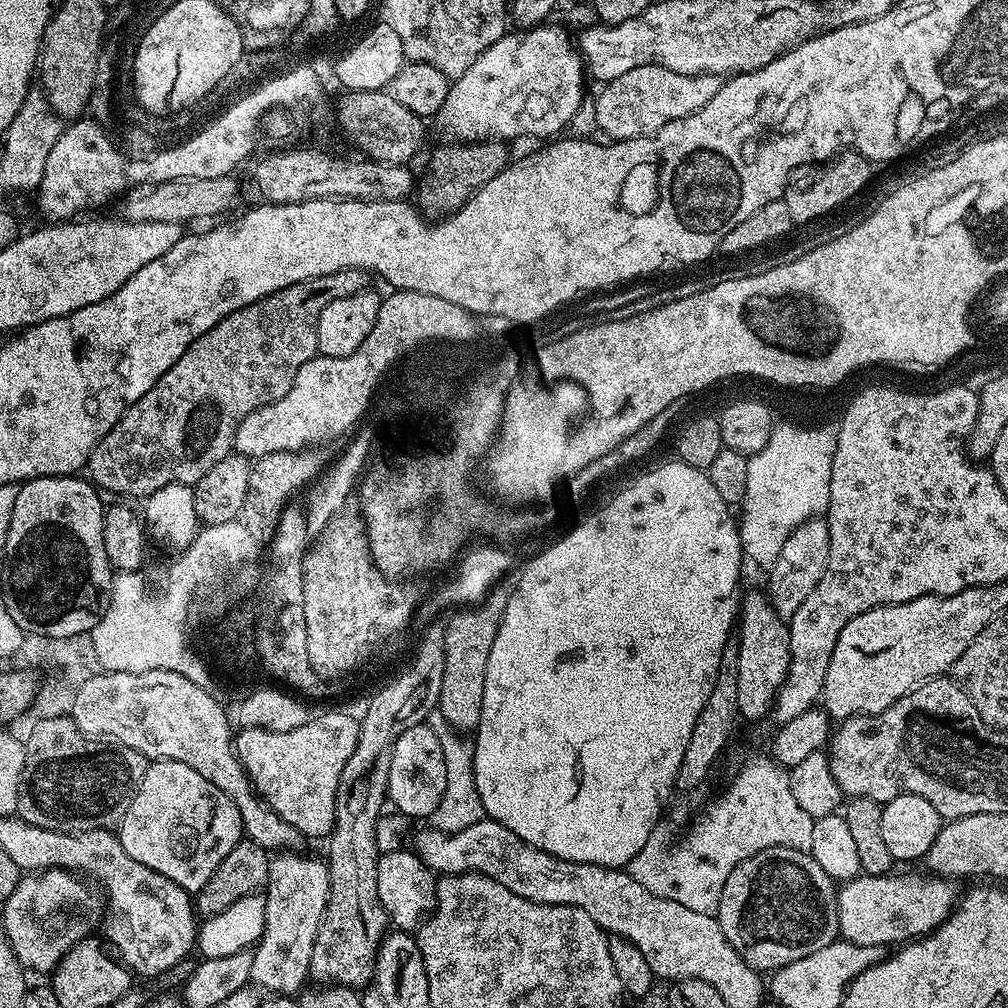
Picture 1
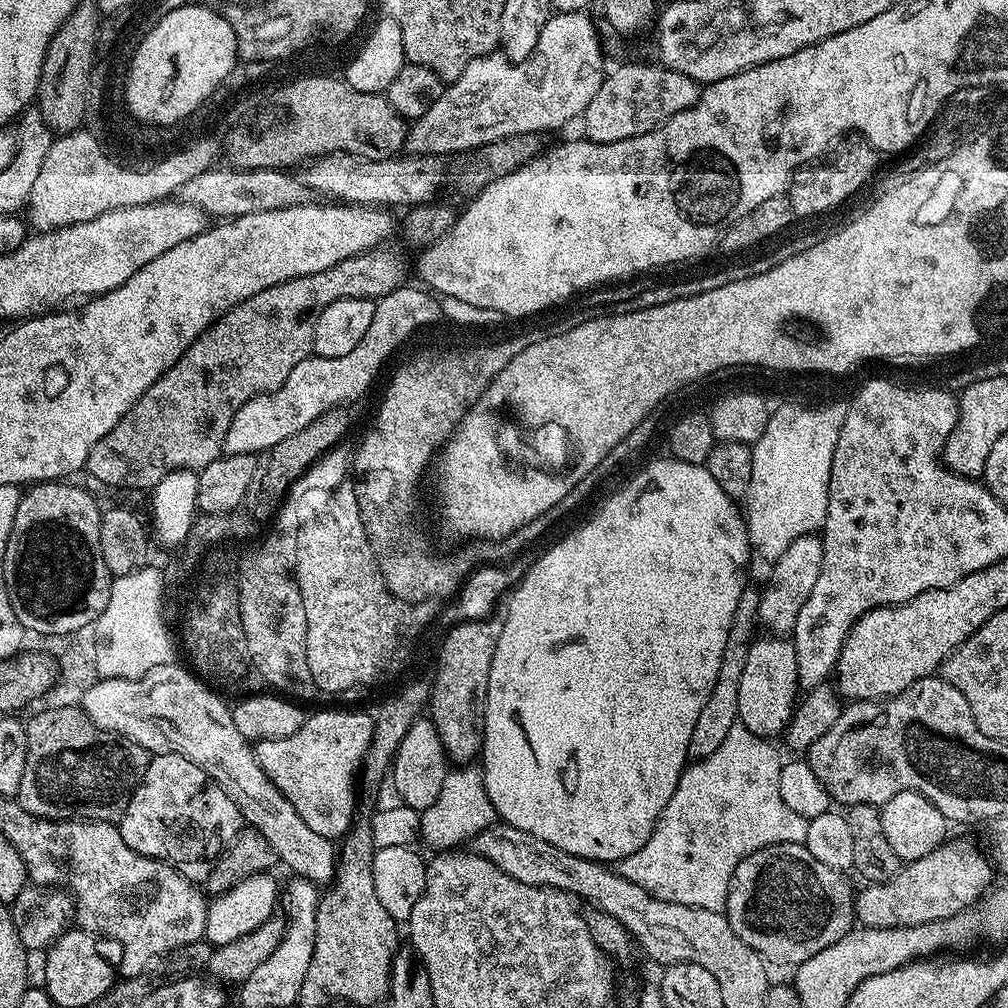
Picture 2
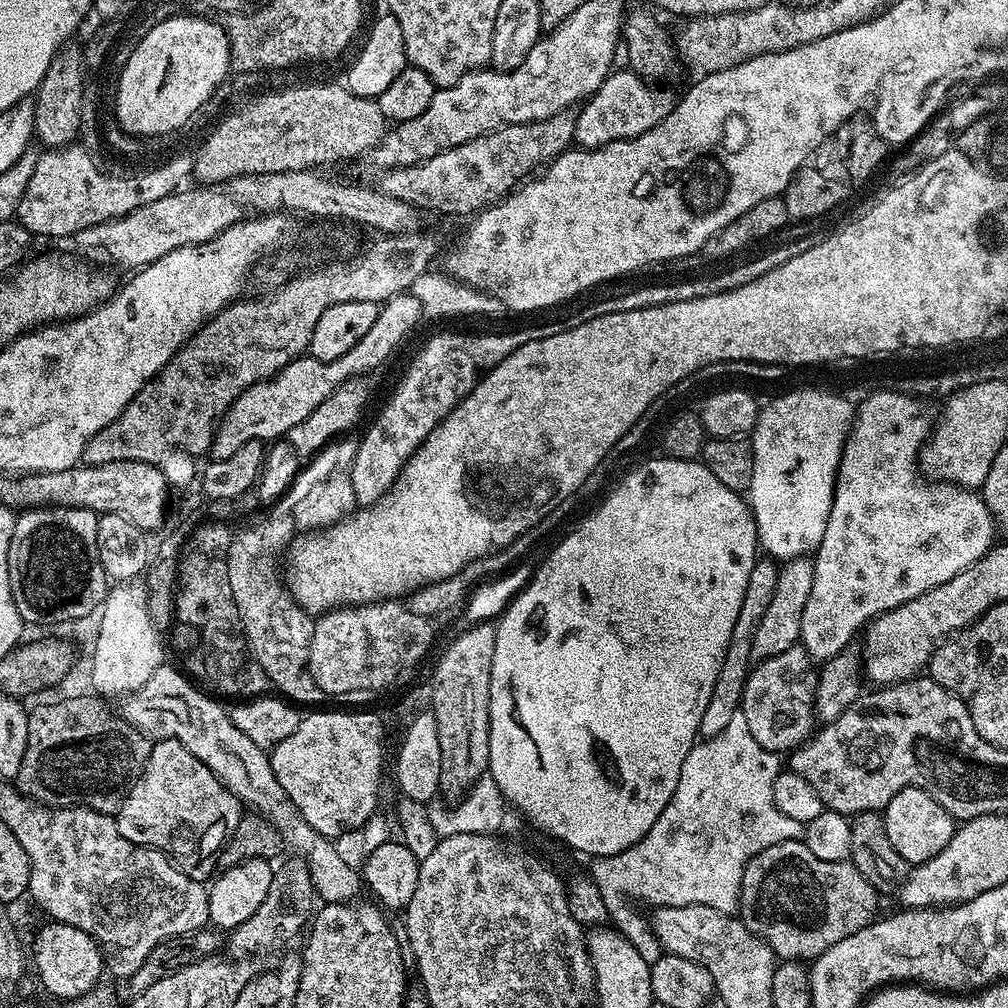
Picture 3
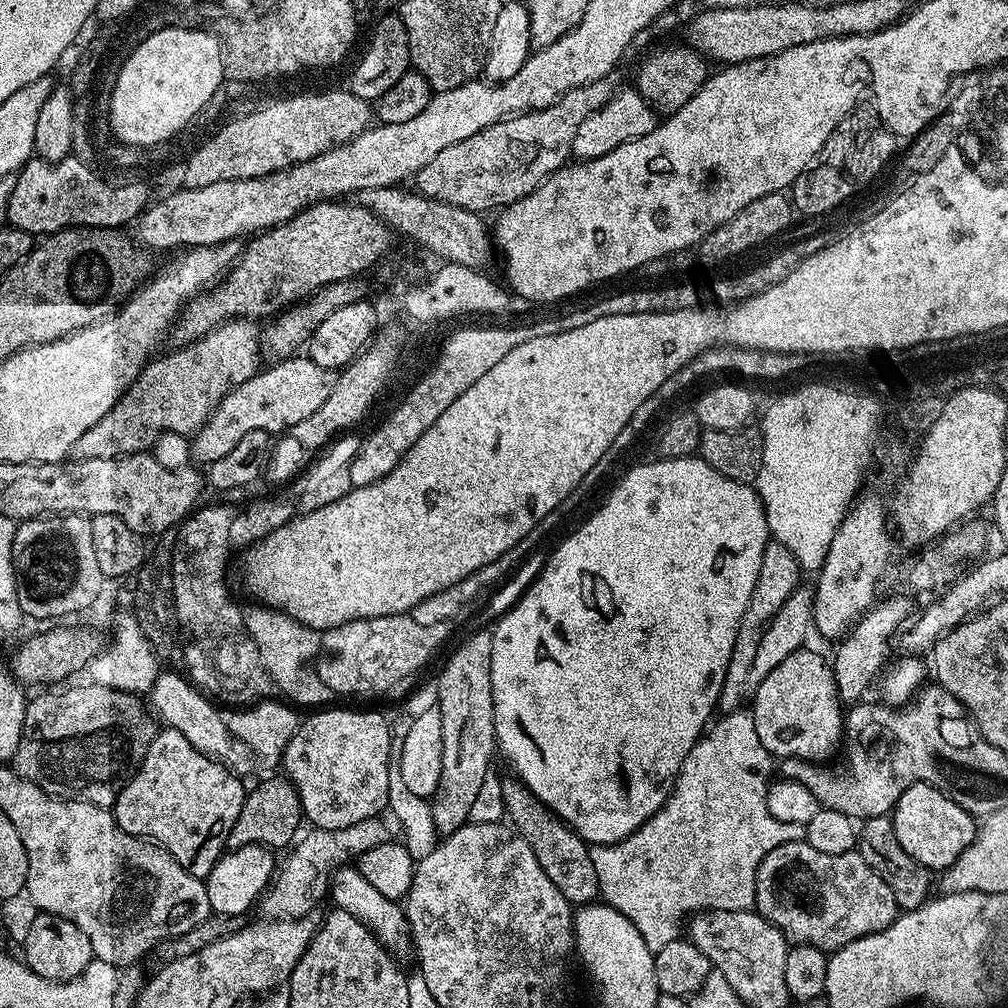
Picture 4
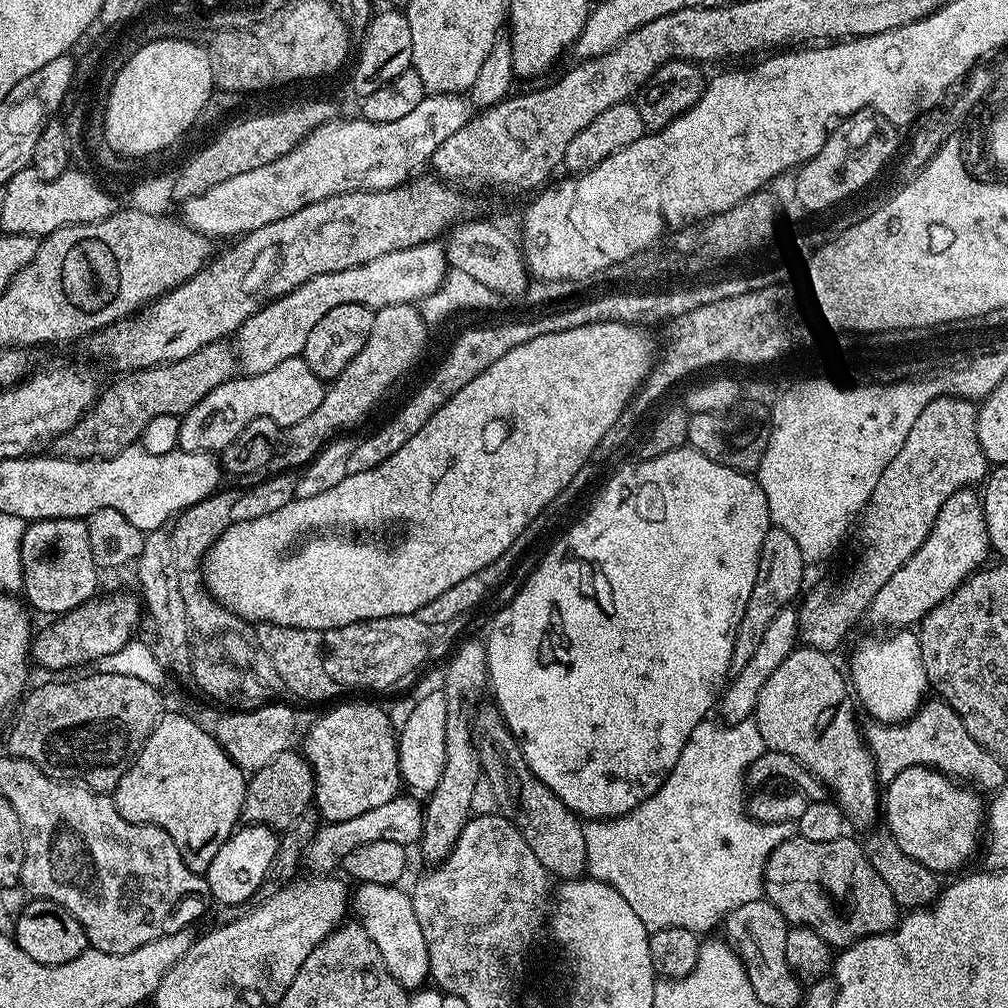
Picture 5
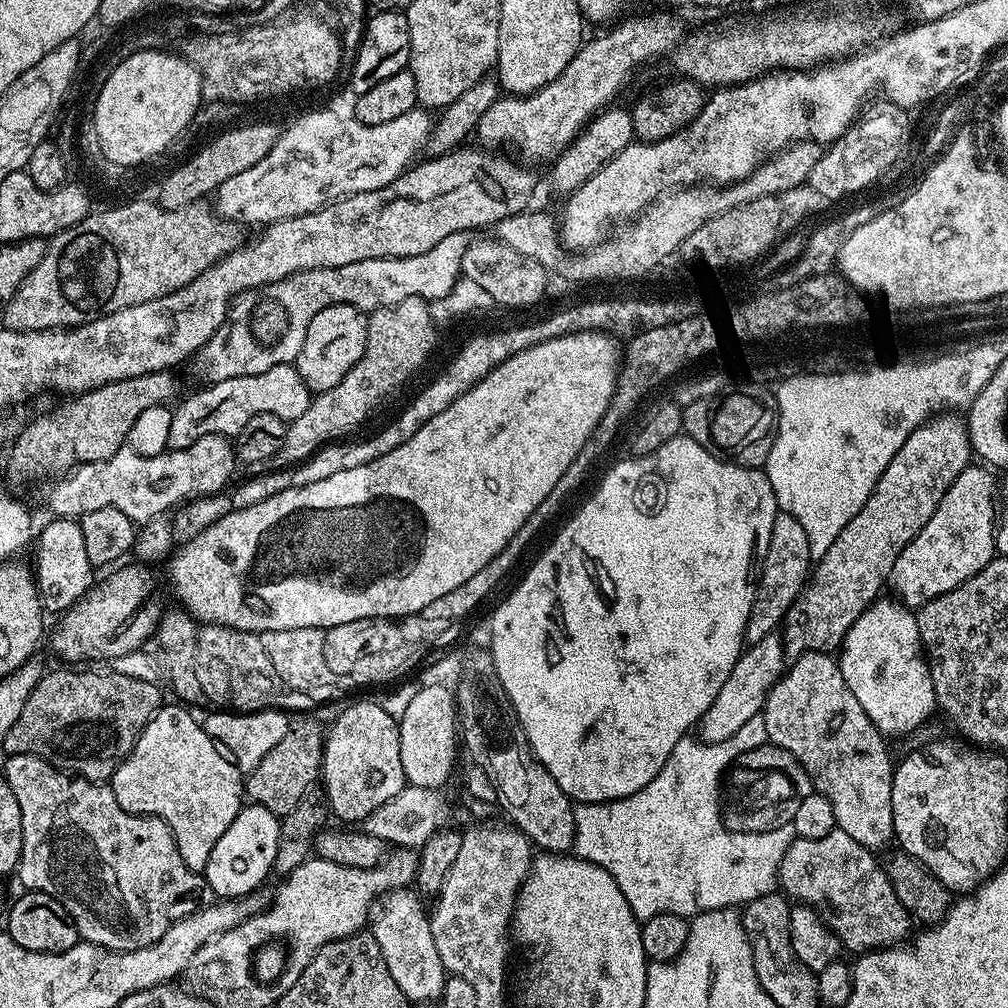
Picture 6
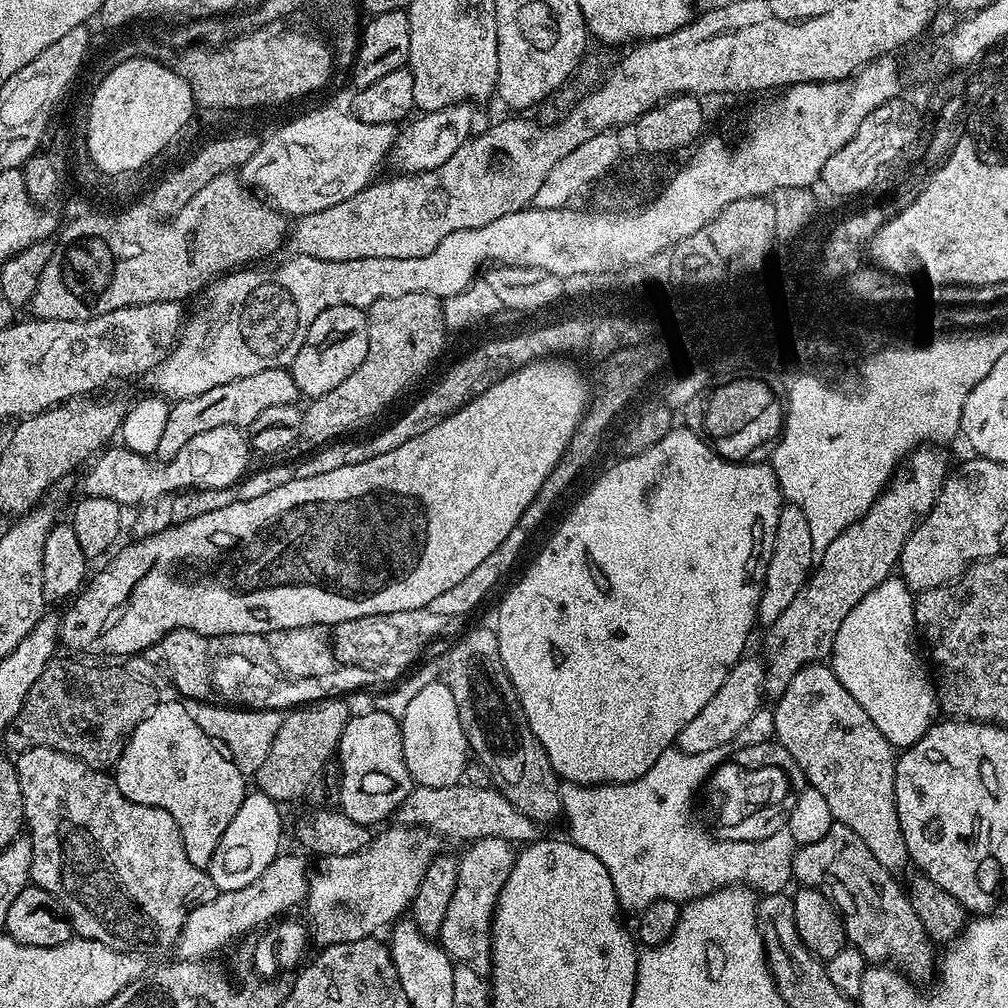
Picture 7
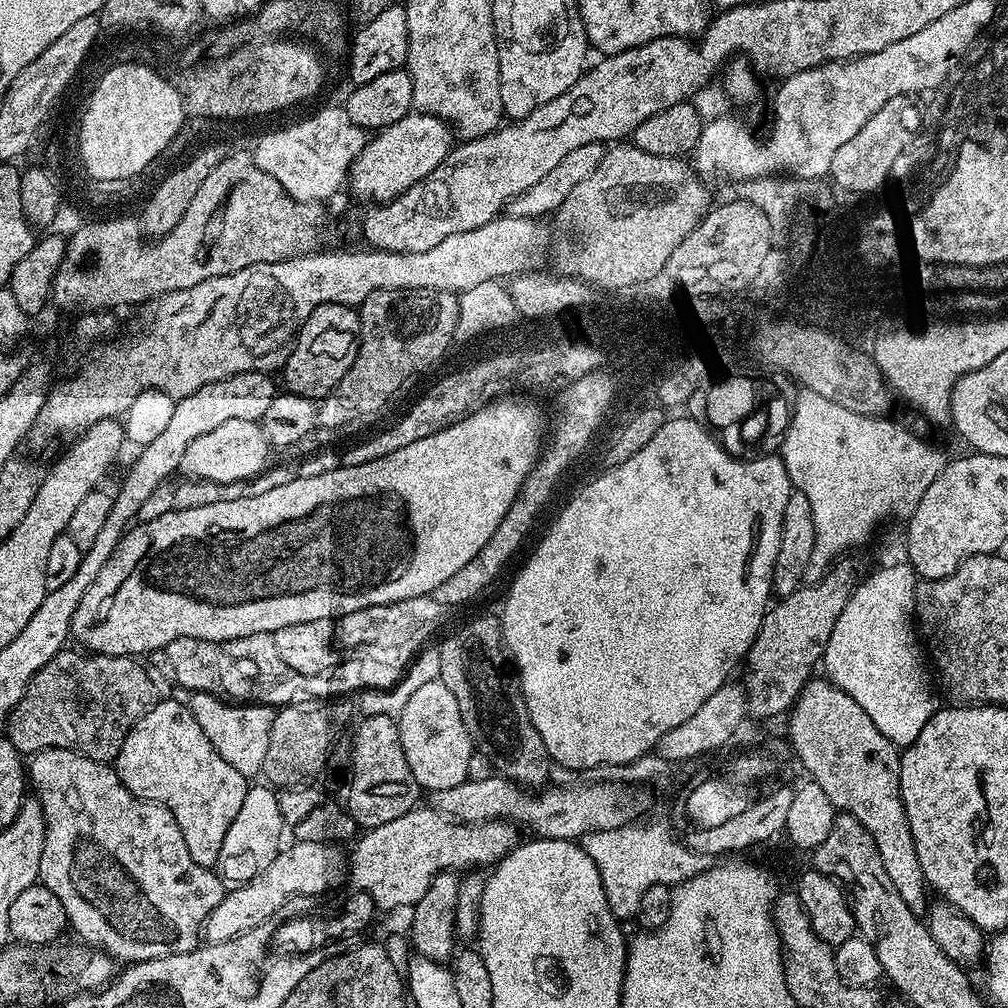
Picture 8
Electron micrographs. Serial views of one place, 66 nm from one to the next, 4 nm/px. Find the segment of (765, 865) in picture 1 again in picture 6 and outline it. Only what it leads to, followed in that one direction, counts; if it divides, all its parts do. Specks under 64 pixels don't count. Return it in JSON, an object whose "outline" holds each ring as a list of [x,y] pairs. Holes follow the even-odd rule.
{"outline":[[[837,830],[826,834],[826,838],[817,840],[796,839],[790,850],[786,850],[786,858],[782,858],[780,867],[778,884],[783,895],[815,908],[824,920],[824,925],[840,939],[841,945],[847,951],[848,948],[852,951],[852,954],[903,945],[914,928],[914,921],[902,906],[902,902],[898,902],[898,894],[894,894],[894,886],[890,886],[890,878],[885,874],[881,861],[876,861],[872,856],[875,856],[873,849],[862,846],[850,834]]]}

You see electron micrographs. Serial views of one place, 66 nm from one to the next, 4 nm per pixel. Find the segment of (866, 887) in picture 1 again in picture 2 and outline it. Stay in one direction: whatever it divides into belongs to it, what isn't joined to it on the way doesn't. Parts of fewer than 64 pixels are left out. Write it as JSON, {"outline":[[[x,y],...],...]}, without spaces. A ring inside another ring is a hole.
{"outline":[[[945,842],[917,860],[907,861],[900,871],[884,878],[881,884],[872,884],[855,893],[856,920],[866,928],[905,928],[922,926],[926,922],[938,922],[954,918],[954,914],[979,905],[982,897],[993,887],[994,865],[983,851],[972,844]]]}

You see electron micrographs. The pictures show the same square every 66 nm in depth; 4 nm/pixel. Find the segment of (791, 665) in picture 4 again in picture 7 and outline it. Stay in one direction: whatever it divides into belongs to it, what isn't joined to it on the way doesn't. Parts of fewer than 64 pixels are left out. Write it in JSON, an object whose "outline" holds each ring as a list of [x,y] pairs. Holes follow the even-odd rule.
{"outline":[[[824,662],[805,664],[798,674],[794,674],[794,678],[790,678],[790,686],[786,686],[786,690],[775,701],[772,717],[776,743],[781,744],[790,754],[792,763],[800,767],[807,787],[818,790],[818,794],[826,798],[833,821],[855,830],[858,838],[870,846],[870,854],[882,862],[887,872],[900,874],[904,867],[909,867],[906,838],[902,834],[896,809],[897,749],[885,738],[882,730],[870,722],[870,714],[866,714],[866,710],[854,702],[850,690],[838,682],[831,667]]]}

